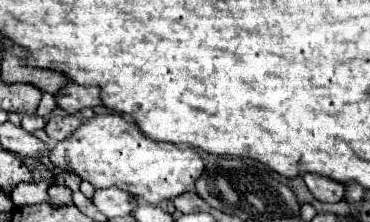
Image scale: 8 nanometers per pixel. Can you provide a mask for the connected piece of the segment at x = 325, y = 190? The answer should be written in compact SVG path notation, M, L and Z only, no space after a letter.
M305 174L305 184L307 188L311 190L311 194L321 200L321 202L339 202L343 200L343 192L345 192L345 186L331 180L331 178L325 178L325 176L319 176L319 174Z

